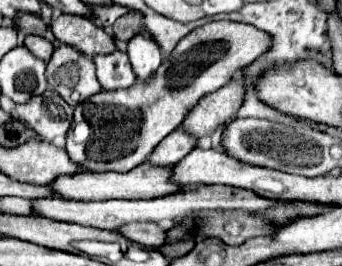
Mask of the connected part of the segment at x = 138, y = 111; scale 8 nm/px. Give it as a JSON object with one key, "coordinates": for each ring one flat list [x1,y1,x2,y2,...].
{"coordinates":[[211,21,211,23,205,23,203,27,193,29,189,35,185,35,179,41,171,57,163,61,163,65,157,69,155,77,147,85,143,85,141,81,135,81,129,89,101,91,81,103,81,113,75,115,73,125,83,115,83,119,87,119,87,123,91,125,93,135,87,141,71,141,67,137,65,149,71,161,75,161,87,171,119,171,119,173,131,171,133,167,141,165,151,155,151,151,157,147,161,139,165,139,171,131,175,131,175,127,179,127,187,109,191,109,191,105,195,105,199,97,213,93,215,89,227,85,241,69,251,65,257,57,265,55,269,49,271,49,271,37,267,37,265,31,247,23]]}

